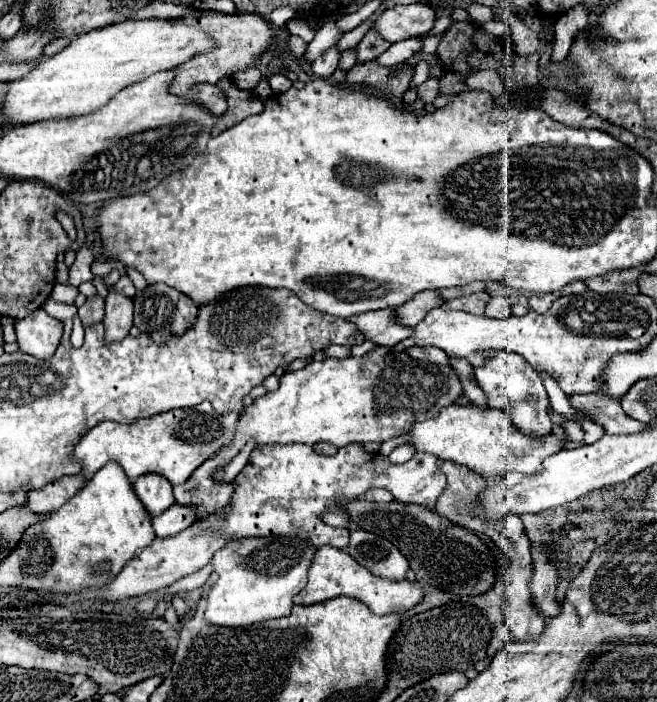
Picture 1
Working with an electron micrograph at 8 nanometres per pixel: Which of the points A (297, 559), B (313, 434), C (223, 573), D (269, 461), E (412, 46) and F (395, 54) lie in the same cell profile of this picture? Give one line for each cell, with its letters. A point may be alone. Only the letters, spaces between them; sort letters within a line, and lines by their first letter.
A C
B
D
E F

